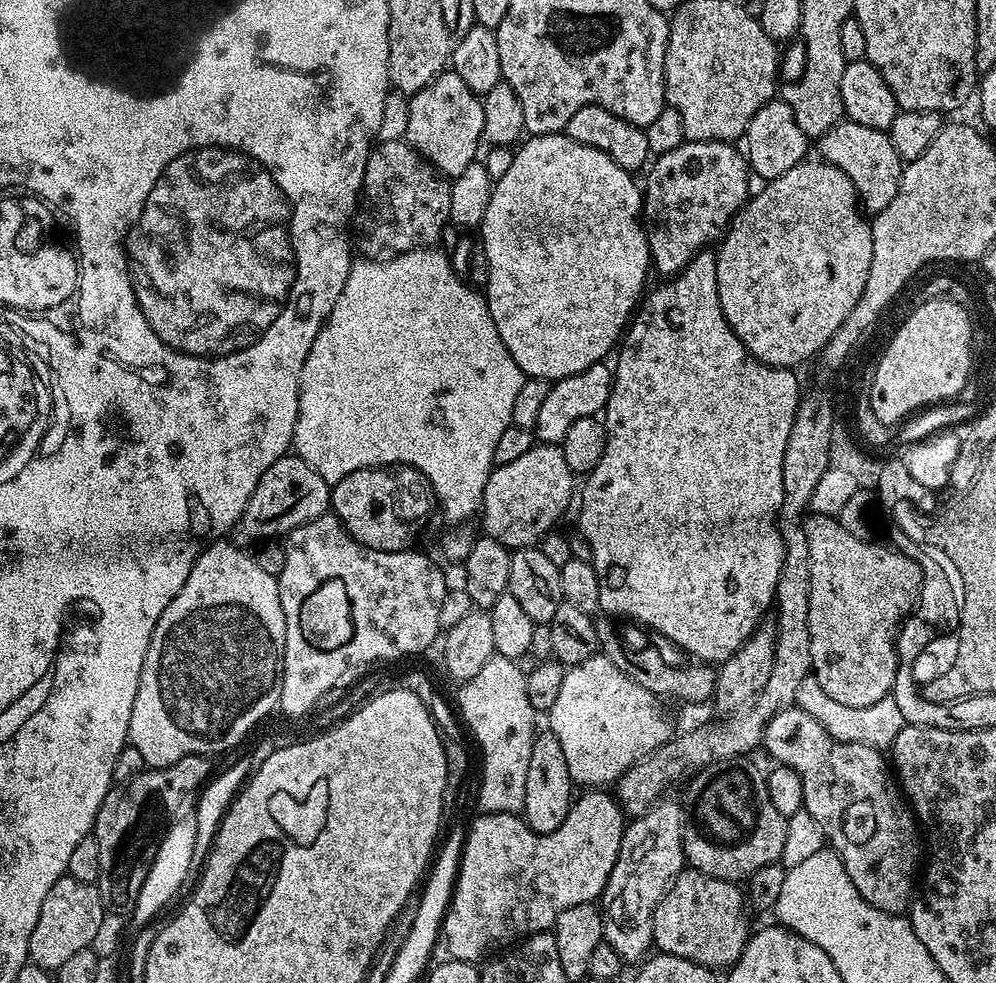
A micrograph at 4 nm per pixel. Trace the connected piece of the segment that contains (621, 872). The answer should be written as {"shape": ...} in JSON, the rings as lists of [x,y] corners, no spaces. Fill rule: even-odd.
{"shape":[[[671,798],[661,800],[650,811],[635,817],[625,827],[614,870],[610,870],[610,878],[598,901],[604,918],[604,940],[620,955],[621,961],[643,961],[653,947],[654,910],[686,868],[685,827],[685,809],[683,812]]]}

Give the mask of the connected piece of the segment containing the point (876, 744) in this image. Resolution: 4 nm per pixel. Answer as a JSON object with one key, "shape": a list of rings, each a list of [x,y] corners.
{"shape":[[[814,674],[802,678],[802,686],[798,686],[795,707],[806,710],[810,718],[818,718],[818,722],[827,732],[832,735],[833,740],[841,744],[865,744],[871,748],[881,750],[891,749],[894,738],[904,729],[905,722],[902,718],[902,710],[898,710],[898,702],[894,702],[891,694],[883,696],[874,706],[842,706],[835,698],[830,698],[826,690],[818,682]]]}

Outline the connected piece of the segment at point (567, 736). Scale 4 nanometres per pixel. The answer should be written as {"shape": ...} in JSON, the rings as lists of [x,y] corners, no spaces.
{"shape":[[[597,654],[586,658],[586,662],[581,664],[571,665],[565,671],[564,677],[562,678],[562,690],[558,694],[558,699],[554,701],[550,713],[550,731],[558,737],[562,742],[562,754],[566,754],[566,766],[570,770],[570,774],[574,777],[575,783],[588,784],[584,786],[612,786],[615,785],[616,781],[619,780],[622,773],[626,770],[630,770],[630,766],[634,766],[638,761],[643,760],[645,756],[655,752],[657,748],[661,748],[662,745],[667,744],[670,737],[673,735],[674,729],[668,725],[668,720],[664,717],[664,712],[660,709],[661,701],[652,693],[650,690],[646,690],[642,686],[638,686],[638,682],[634,682],[626,674],[622,674],[622,670],[618,670],[618,666],[614,666],[614,662],[610,662],[610,658],[603,654]]]}

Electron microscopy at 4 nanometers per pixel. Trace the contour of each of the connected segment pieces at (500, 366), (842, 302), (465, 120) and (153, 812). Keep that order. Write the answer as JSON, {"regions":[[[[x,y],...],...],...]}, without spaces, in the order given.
{"regions":[[[[432,246],[415,248],[387,258],[360,258],[353,263],[346,286],[342,286],[342,294],[338,294],[334,310],[330,310],[324,325],[318,330],[318,338],[314,338],[314,346],[310,346],[310,354],[306,354],[306,362],[300,371],[298,422],[294,426],[292,448],[295,455],[314,466],[314,470],[318,470],[318,474],[322,474],[330,486],[342,482],[346,474],[354,474],[354,470],[363,468],[416,468],[432,485],[439,511],[441,508],[445,518],[452,520],[448,522],[468,522],[473,519],[471,516],[475,512],[477,515],[481,511],[486,482],[495,465],[495,446],[502,434],[513,425],[514,401],[518,399],[518,390],[522,390],[526,377],[518,362],[514,362],[510,350],[506,350],[502,334],[498,334],[498,326],[494,326],[494,318],[490,318],[487,299],[481,293],[479,296],[476,293],[479,291],[471,283],[463,280],[463,284],[459,274],[452,269],[451,262],[443,256],[445,253],[436,250]]],[[[805,158],[790,170],[786,170],[786,174],[769,180],[766,190],[762,190],[762,194],[751,197],[736,213],[728,226],[728,231],[719,241],[714,267],[718,270],[716,281],[718,282],[718,302],[722,306],[722,314],[726,314],[726,322],[743,342],[744,349],[749,356],[753,356],[761,364],[770,364],[774,368],[795,369],[796,364],[810,359],[815,352],[817,355],[827,346],[829,338],[838,330],[838,326],[842,326],[842,322],[846,322],[850,310],[854,310],[858,298],[862,298],[862,290],[866,286],[866,278],[870,274],[870,262],[874,254],[872,225],[867,219],[864,221],[864,218],[866,216],[858,203],[854,182],[838,166],[827,164],[826,161],[819,158]]],[[[445,70],[422,90],[411,93],[408,109],[410,122],[406,139],[412,145],[412,149],[419,152],[437,172],[445,177],[454,178],[477,159],[476,151],[484,140],[484,102],[470,90],[470,86],[466,86],[466,82],[462,82],[462,78],[458,78],[456,72]]],[[[187,756],[165,768],[148,768],[138,773],[132,780],[117,783],[106,794],[96,815],[94,829],[94,835],[98,842],[98,858],[100,859],[98,887],[105,913],[112,915],[113,912],[114,915],[123,916],[123,918],[133,915],[142,884],[147,881],[151,864],[159,852],[159,847],[162,846],[163,836],[167,834],[170,823],[179,816],[188,818],[193,815],[197,797],[210,776],[208,764],[210,764],[209,757]]]]}

